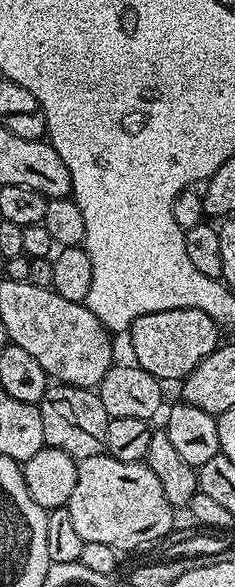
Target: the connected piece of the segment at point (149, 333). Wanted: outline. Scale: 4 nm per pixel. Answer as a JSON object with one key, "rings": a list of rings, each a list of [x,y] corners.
{"rings":[[[159,310],[151,314],[143,314],[143,318],[135,318],[135,322],[127,329],[129,344],[133,347],[132,359],[138,368],[147,370],[155,379],[184,381],[207,354],[211,354],[219,346],[217,340],[219,325],[203,314],[203,310]]]}

